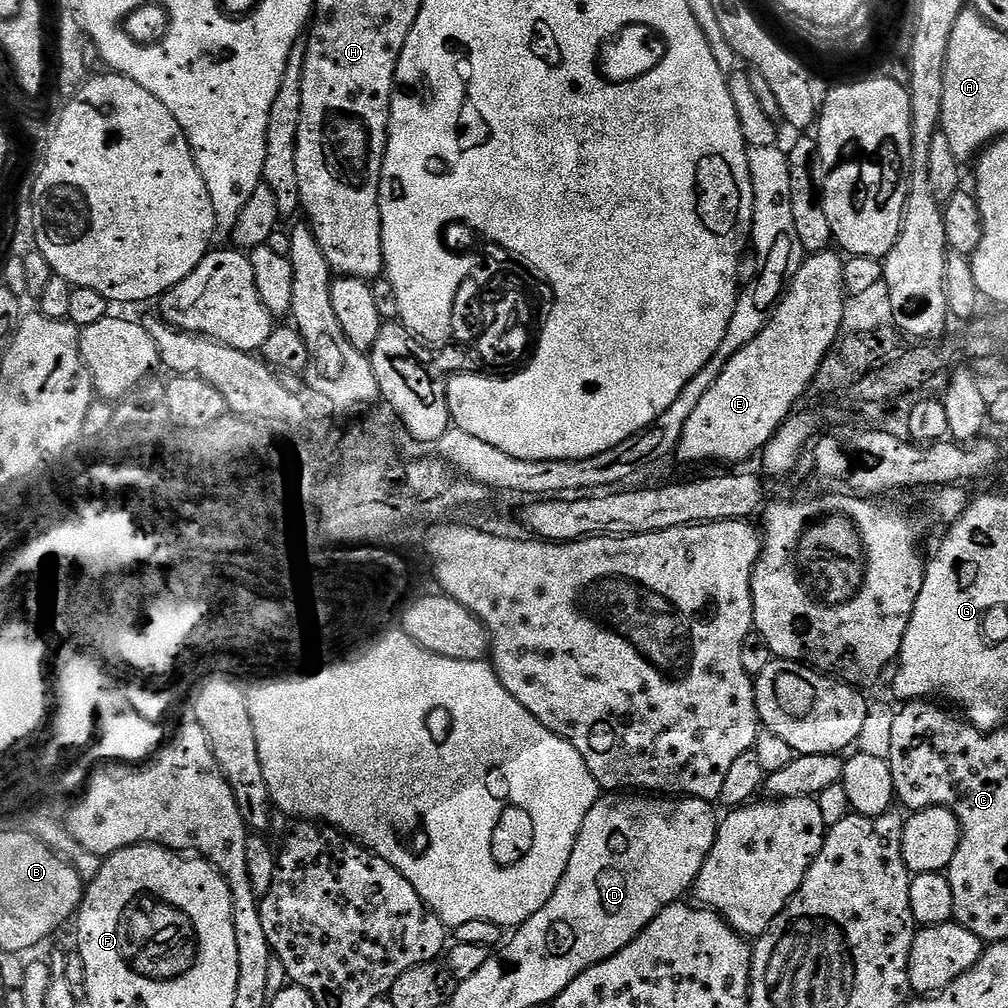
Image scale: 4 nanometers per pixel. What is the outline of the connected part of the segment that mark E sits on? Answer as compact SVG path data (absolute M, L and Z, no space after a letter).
M835 251L813 252L801 263L798 274L790 283L780 303L768 318L768 324L718 374L714 386L706 390L706 395L698 401L698 406L690 413L686 426L682 426L682 438L678 456L692 464L704 464L713 460L716 464L740 464L759 453L772 440L772 435L780 425L793 415L796 403L811 389L812 380L822 366L823 358L837 337L841 335L846 289L844 287L843 259L835 256Z

